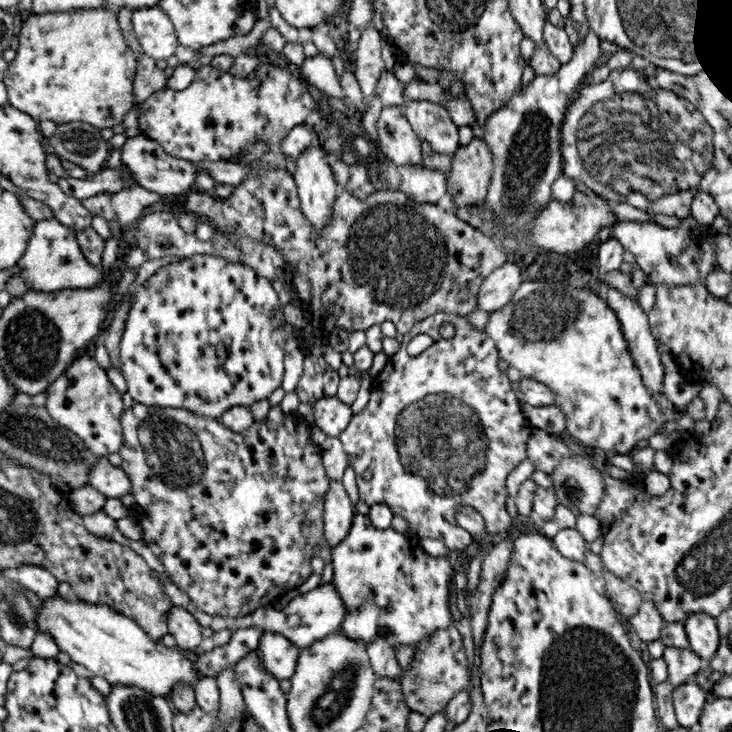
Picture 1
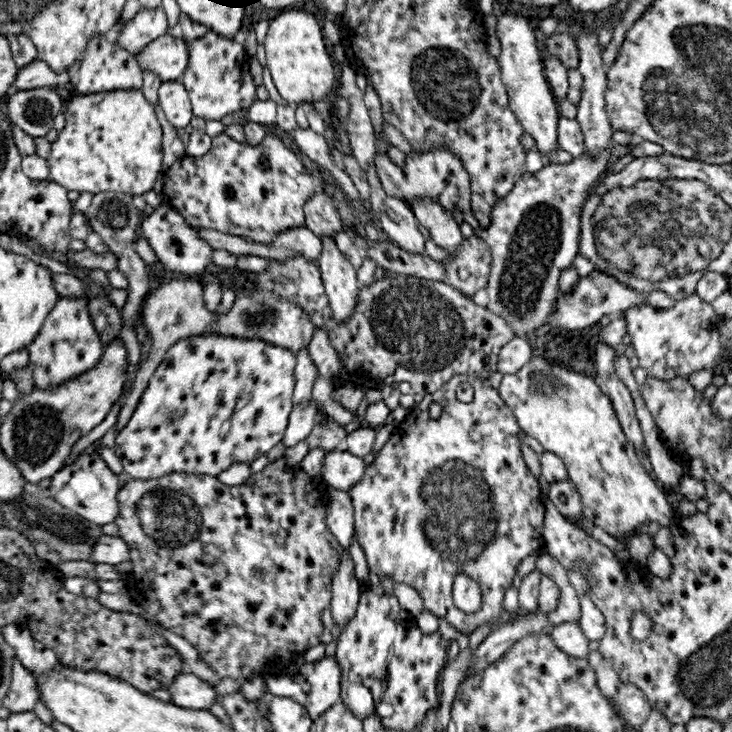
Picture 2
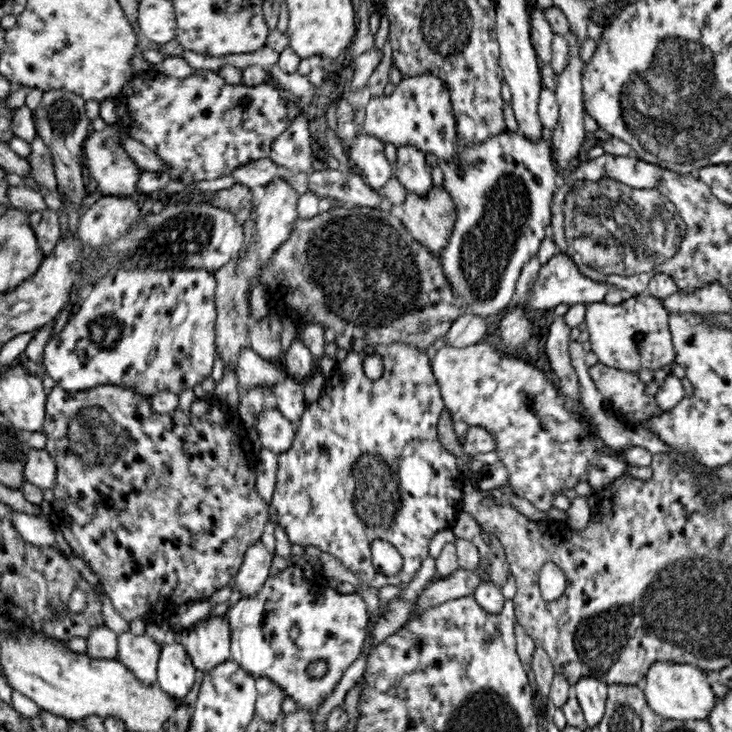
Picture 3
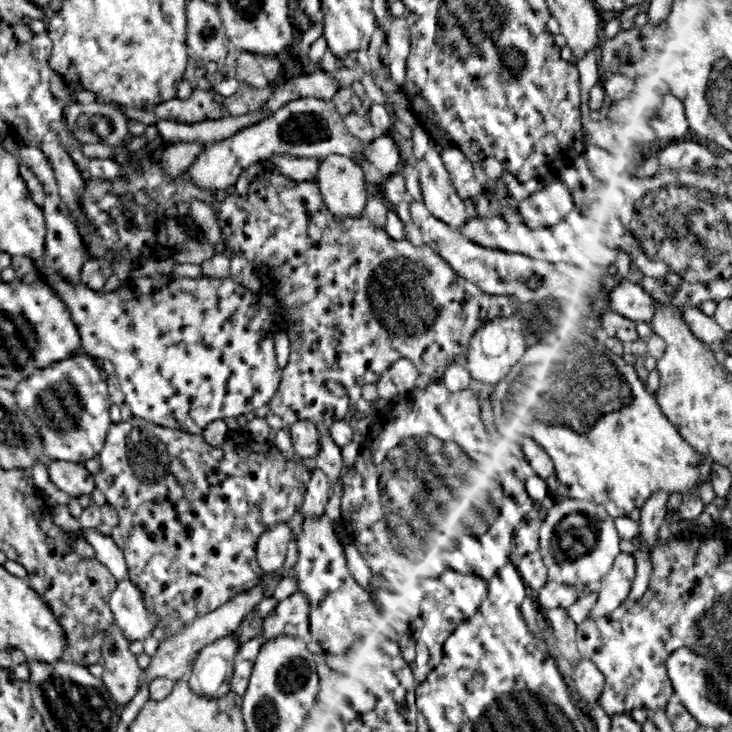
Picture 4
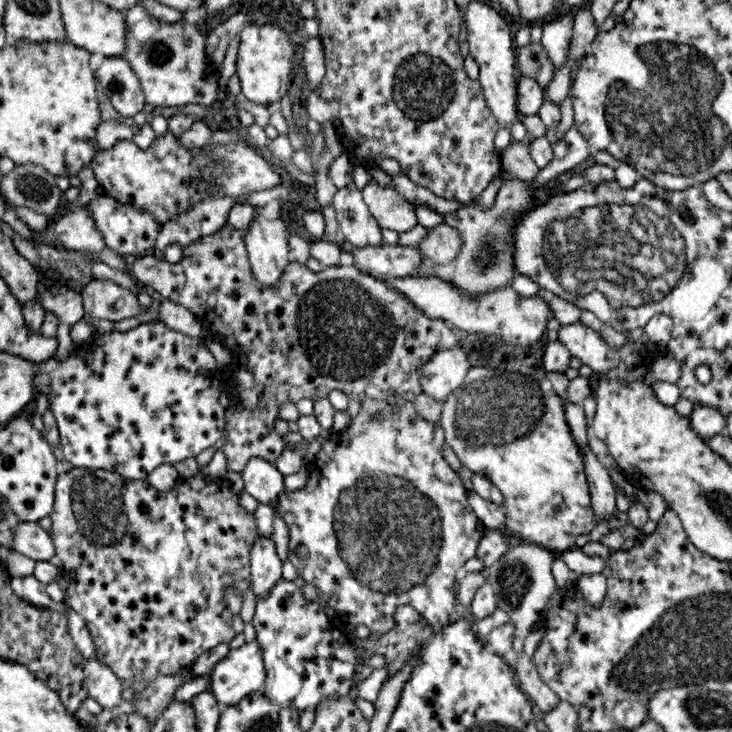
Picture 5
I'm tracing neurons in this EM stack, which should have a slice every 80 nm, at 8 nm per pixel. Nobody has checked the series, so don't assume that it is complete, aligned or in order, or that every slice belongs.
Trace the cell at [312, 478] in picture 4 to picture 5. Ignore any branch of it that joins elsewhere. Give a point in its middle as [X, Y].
[265, 566]

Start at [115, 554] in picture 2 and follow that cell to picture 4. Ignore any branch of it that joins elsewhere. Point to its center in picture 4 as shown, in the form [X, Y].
[75, 479]

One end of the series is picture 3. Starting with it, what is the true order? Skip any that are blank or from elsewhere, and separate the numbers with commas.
3, 2, 1, 5, 4

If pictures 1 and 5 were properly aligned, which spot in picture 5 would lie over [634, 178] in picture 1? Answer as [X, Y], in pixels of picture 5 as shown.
[599, 287]

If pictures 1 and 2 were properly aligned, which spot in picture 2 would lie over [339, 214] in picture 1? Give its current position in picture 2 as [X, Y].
[359, 290]

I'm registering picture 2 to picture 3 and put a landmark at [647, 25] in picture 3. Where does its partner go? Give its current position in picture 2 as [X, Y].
[665, 22]

